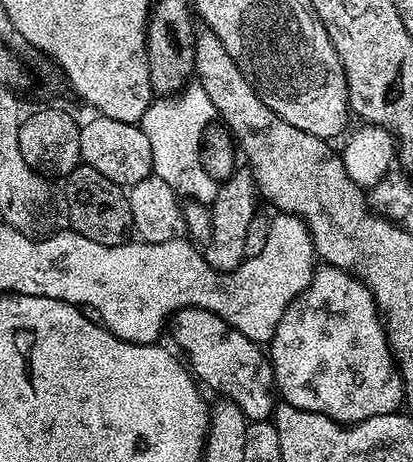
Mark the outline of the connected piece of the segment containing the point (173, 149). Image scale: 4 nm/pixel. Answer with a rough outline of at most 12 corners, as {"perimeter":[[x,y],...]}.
{"perimeter":[[186,84],[141,116],[153,173],[185,201],[211,203],[201,162],[217,111]]}

